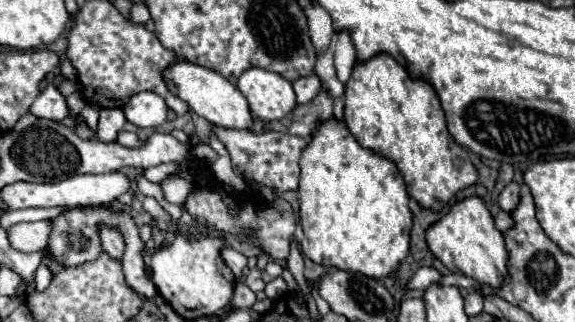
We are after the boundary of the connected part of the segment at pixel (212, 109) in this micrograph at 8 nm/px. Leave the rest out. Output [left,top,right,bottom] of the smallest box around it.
[164,63,254,129]

